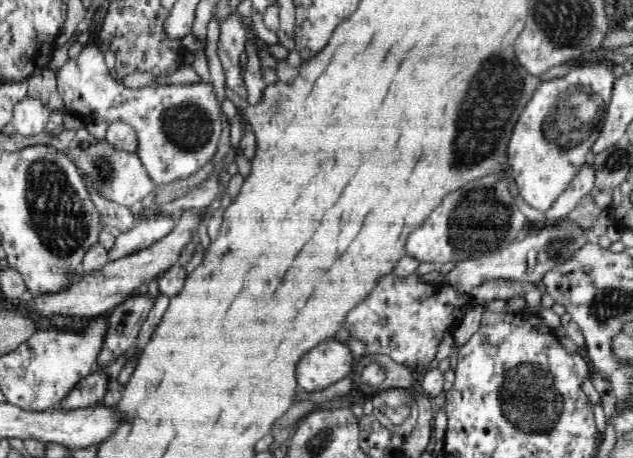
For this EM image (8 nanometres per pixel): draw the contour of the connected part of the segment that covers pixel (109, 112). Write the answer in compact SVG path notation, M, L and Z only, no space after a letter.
M95 41L83 46L76 58L70 58L60 69L55 71L57 90L63 99L63 105L69 112L84 117L85 122L105 121L108 124L119 120L136 131L138 136L138 151L136 155L144 165L154 186L162 186L198 172L213 159L222 132L221 106L216 100L213 85L202 81L191 84L170 84L128 88L122 81L112 78L104 62L104 53Z

